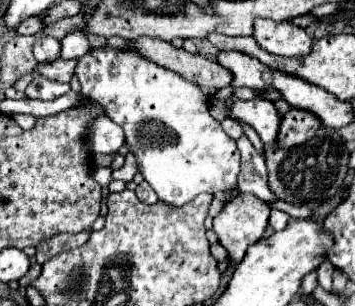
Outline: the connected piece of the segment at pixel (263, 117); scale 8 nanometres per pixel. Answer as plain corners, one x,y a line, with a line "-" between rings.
235,99
233,105
231,105
231,115
241,123
251,125
259,133
259,137
263,139
265,147
275,145
281,117
275,111
271,101
263,101
263,99
241,101
241,99

